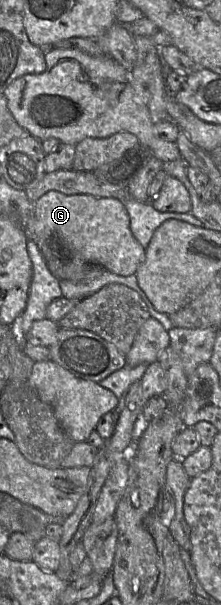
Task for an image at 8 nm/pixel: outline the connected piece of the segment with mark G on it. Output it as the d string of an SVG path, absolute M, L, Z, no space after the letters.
M49 191L34 202L35 242L55 239L71 257L121 276L136 274L146 250L133 236L125 203L114 197Z

